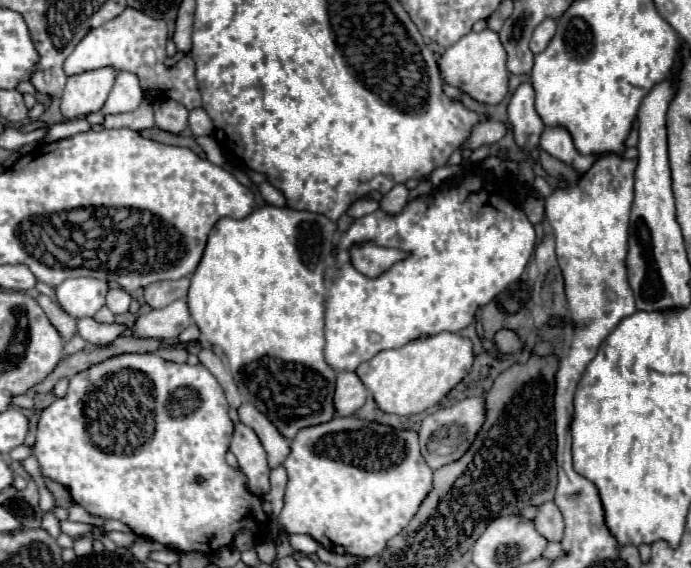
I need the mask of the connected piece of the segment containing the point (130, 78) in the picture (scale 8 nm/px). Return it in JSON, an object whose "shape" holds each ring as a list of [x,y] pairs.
{"shape":[[[122,71],[116,75],[116,83],[102,107],[104,115],[116,115],[116,113],[128,113],[134,111],[144,99],[144,93],[140,89],[138,77],[134,73]]]}

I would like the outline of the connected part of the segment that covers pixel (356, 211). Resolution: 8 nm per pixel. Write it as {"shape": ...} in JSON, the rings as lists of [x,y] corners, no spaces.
{"shape":[[[362,199],[362,201],[356,201],[356,203],[348,209],[348,215],[360,219],[360,217],[364,217],[364,215],[370,215],[370,213],[378,211],[378,209],[380,209],[380,205],[378,205],[374,199]]]}

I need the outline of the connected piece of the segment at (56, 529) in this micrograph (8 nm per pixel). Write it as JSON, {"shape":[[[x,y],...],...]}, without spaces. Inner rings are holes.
{"shape":[[[48,511],[46,515],[44,515],[44,519],[42,519],[42,529],[46,529],[52,537],[58,537],[62,531],[60,531],[60,521]]]}

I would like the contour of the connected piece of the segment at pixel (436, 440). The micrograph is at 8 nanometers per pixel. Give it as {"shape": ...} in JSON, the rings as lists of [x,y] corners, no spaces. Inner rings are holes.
{"shape":[[[468,397],[464,401],[454,403],[452,407],[438,409],[436,413],[428,415],[418,431],[420,437],[420,453],[426,459],[430,469],[440,469],[442,465],[448,465],[462,457],[466,449],[472,445],[478,429],[482,427],[484,421],[484,399],[480,397]]]}

